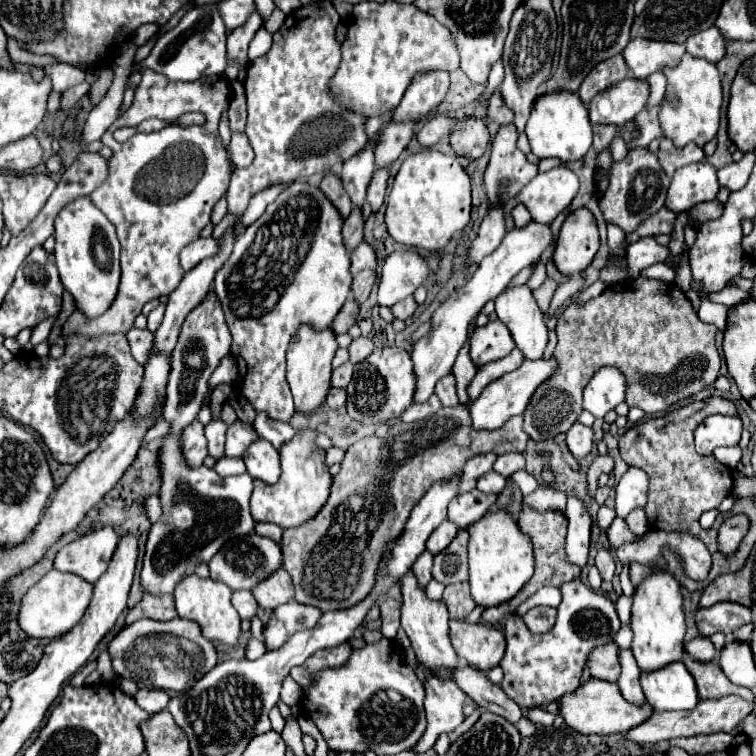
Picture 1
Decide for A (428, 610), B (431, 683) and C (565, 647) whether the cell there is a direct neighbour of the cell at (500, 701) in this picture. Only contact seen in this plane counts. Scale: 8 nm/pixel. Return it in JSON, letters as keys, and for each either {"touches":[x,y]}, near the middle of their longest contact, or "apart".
{"A":{"touches":[453,667]},"B":{"touches":[459,686]},"C":{"touches":[509,697]}}

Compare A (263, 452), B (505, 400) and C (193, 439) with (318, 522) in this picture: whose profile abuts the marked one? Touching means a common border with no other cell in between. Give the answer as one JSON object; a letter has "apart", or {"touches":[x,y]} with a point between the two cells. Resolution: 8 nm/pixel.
{"A":"apart","B":{"touches":[487,429]},"C":"apart"}

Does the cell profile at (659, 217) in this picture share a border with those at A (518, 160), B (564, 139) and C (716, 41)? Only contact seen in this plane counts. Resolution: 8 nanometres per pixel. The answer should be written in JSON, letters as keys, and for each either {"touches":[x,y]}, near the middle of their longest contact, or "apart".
{"A":"apart","B":"apart","C":"apart"}

